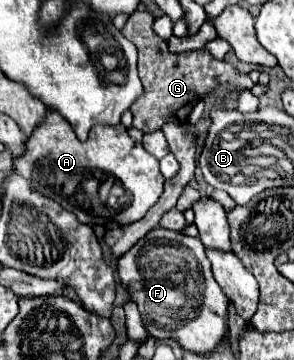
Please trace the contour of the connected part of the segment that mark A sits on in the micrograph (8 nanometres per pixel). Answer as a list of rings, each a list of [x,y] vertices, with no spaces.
[[[48,110],[46,120],[28,138],[26,154],[22,158],[18,158],[16,170],[26,180],[30,180],[40,194],[56,200],[66,210],[74,212],[78,222],[90,224],[90,226],[110,224],[110,222],[118,222],[120,226],[132,224],[132,222],[140,220],[158,202],[158,198],[162,196],[162,190],[164,190],[164,176],[160,174],[158,160],[150,152],[146,152],[140,142],[134,142],[128,136],[128,130],[124,124],[116,124],[116,126],[98,124],[90,130],[88,140],[80,142],[74,134],[72,126],[54,110]]]

